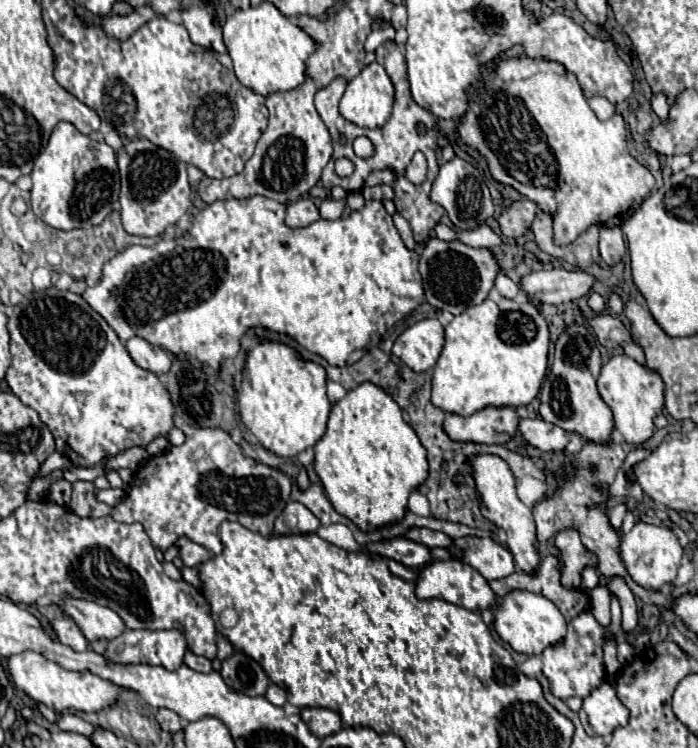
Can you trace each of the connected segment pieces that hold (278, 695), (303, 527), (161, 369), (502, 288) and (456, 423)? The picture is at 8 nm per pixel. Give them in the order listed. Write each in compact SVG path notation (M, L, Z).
M270 683L268 685L268 691L266 691L266 695L264 695L270 703L276 703L278 707L280 705L284 705L286 703L286 691L284 689L280 689L278 685L274 685L274 683Z
M290 501L282 515L274 523L274 533L276 535L306 535L306 533L316 533L320 527L320 521L304 507L302 503Z
M132 337L126 341L126 349L130 353L130 357L134 359L134 363L142 369L148 369L156 375L164 375L168 373L172 361L170 361L170 353L164 351L162 347L152 347L146 339L140 337Z
M504 273L496 275L494 287L500 291L500 295L504 295L504 297L508 297L508 299L514 299L514 297L520 293L520 287L518 287L510 277L506 277Z
M484 407L482 411L462 417L448 415L444 429L454 441L474 443L508 443L518 433L520 413L516 407Z

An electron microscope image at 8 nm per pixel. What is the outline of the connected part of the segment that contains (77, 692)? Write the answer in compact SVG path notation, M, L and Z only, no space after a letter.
M24 651L18 655L8 657L8 671L18 689L22 689L28 697L34 701L44 703L46 707L54 711L64 711L64 709L76 709L76 711L100 711L108 705L112 705L118 695L126 689L112 685L110 681L104 681L90 671L66 671L54 661L48 661L44 655L34 653L34 651Z

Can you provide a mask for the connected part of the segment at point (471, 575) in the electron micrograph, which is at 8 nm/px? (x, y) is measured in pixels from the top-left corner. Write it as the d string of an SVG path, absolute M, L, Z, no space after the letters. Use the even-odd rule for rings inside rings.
M448 559L448 561L430 561L424 567L420 567L418 569L416 595L420 599L430 599L430 597L444 599L444 601L460 605L464 609L476 609L476 607L490 609L490 607L496 605L496 595L488 587L488 581L478 571L474 571L470 565L464 565L462 561L454 561L454 559Z

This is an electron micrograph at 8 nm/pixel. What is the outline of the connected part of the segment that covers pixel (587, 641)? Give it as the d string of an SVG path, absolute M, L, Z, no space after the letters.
M612 597L612 621L608 627L602 627L590 611L584 611L584 615L578 615L576 619L568 621L568 631L560 643L554 643L552 647L546 647L542 651L542 673L548 677L552 693L560 699L568 697L588 697L600 683L606 681L606 669L602 659L602 647L606 637L616 639L620 633L620 603L616 597Z

